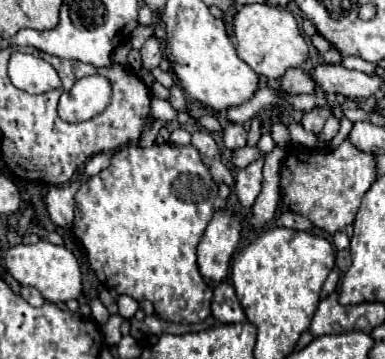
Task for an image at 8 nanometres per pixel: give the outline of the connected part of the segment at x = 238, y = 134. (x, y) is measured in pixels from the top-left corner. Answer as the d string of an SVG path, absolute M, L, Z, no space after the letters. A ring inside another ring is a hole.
M229 122L223 130L223 144L229 150L237 150L237 148L243 148L245 142L247 142L247 130L241 124Z

